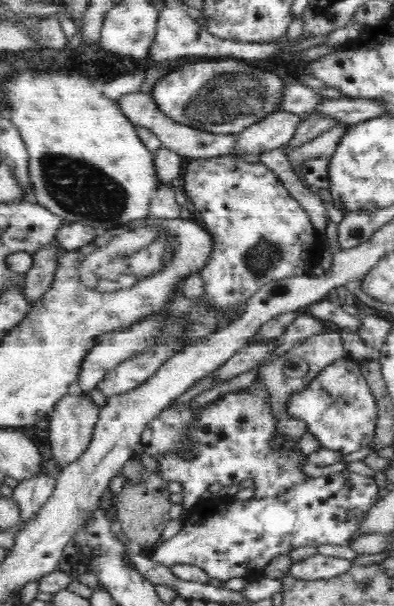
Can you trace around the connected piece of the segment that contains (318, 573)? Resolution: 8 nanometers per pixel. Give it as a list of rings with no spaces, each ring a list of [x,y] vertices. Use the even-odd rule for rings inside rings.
[[[317,553],[306,559],[292,561],[287,575],[307,581],[328,580],[348,572],[351,566],[352,562],[348,559]]]

